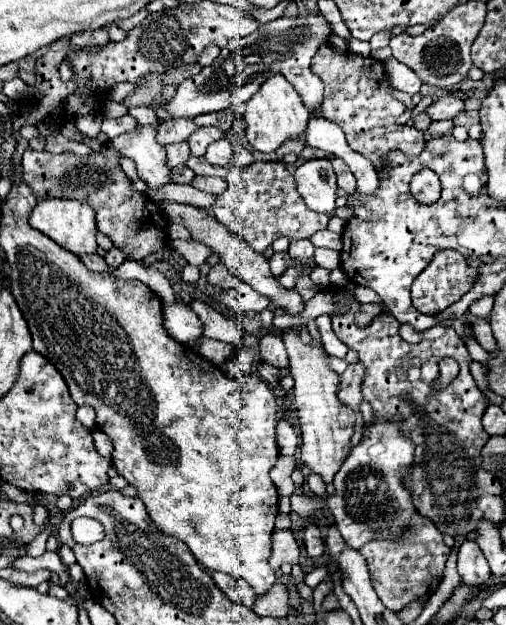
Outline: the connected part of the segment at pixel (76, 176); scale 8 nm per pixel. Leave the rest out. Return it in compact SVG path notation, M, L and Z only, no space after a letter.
M108 143L102 145L100 153L90 153L88 157L74 153L54 155L28 147L22 157L24 181L32 187L36 199L58 197L88 203L96 211L98 231L108 235L116 247L122 247L128 257L140 261L166 243L166 219L154 201L132 189L132 181L124 175L118 159L118 151Z

